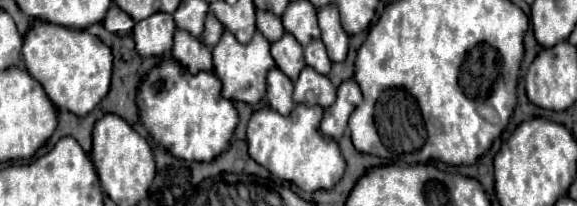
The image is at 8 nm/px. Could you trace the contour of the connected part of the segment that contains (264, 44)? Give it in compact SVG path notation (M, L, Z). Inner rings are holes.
M225 31L221 41L213 47L213 73L217 73L217 77L223 83L221 95L225 99L231 101L243 101L247 105L255 105L263 99L265 95L265 77L269 73L269 69L275 67L275 61L269 53L269 41L257 31L251 39L251 43L241 45L233 33Z

